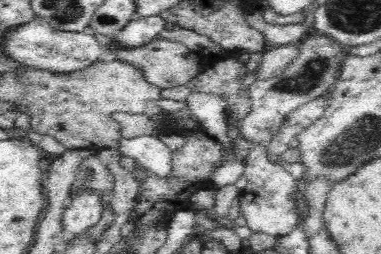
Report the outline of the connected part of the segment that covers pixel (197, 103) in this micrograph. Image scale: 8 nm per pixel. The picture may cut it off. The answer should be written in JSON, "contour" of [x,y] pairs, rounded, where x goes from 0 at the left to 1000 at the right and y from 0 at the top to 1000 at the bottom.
{"contour":[[[509,366],[491,398],[504,453],[522,480],[525,496],[551,535],[585,567],[585,591],[598,610],[617,602],[609,594],[614,563],[598,535],[596,402],[591,386],[554,366]]]}

